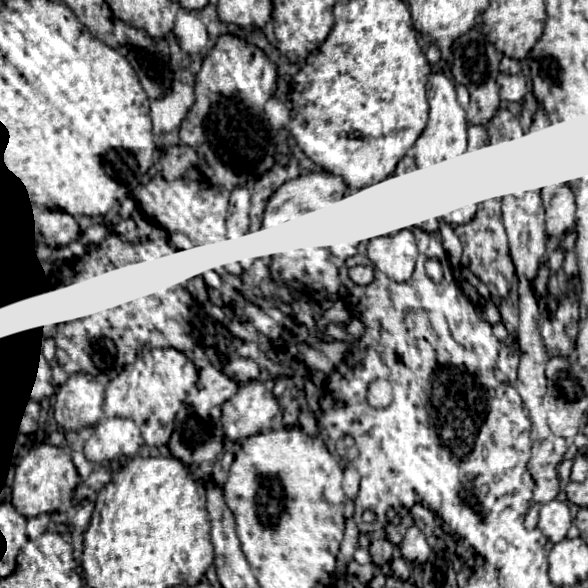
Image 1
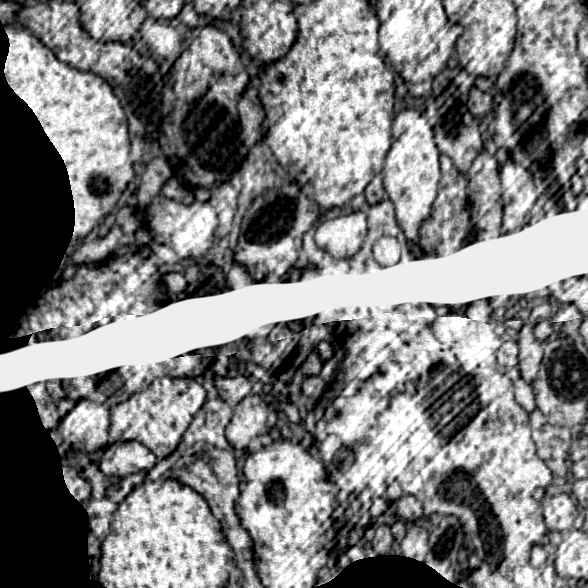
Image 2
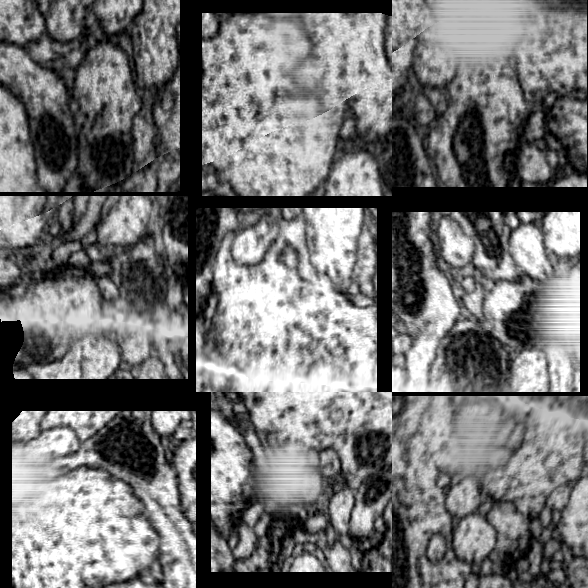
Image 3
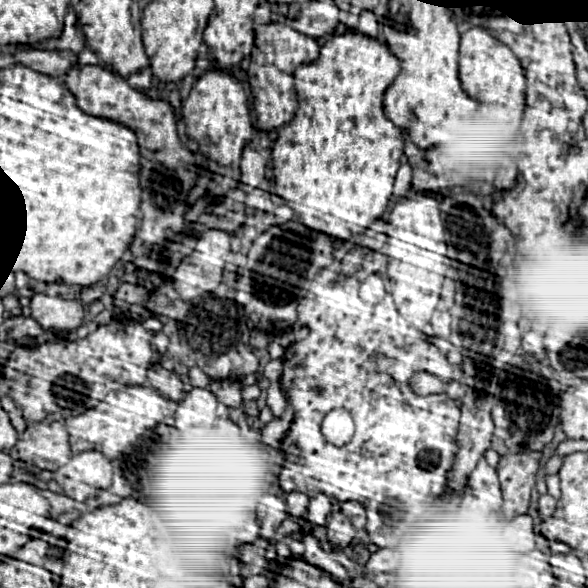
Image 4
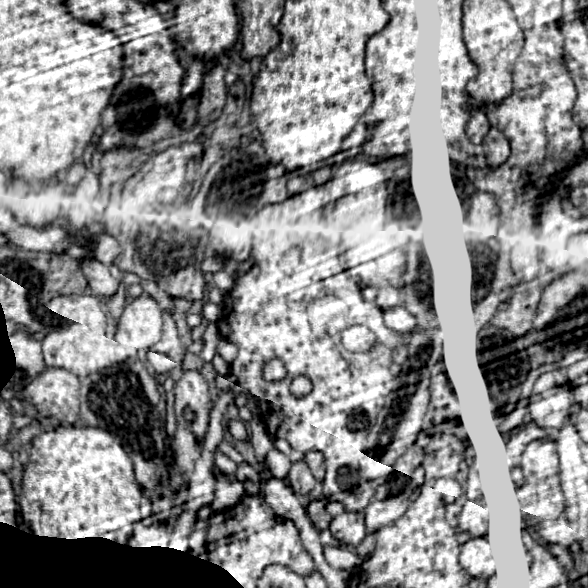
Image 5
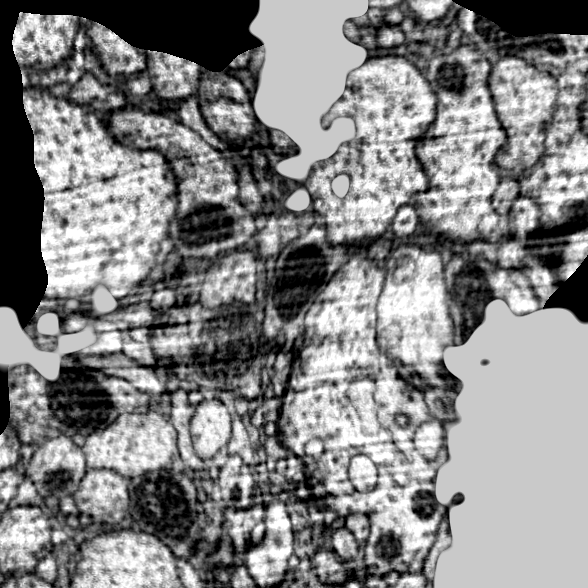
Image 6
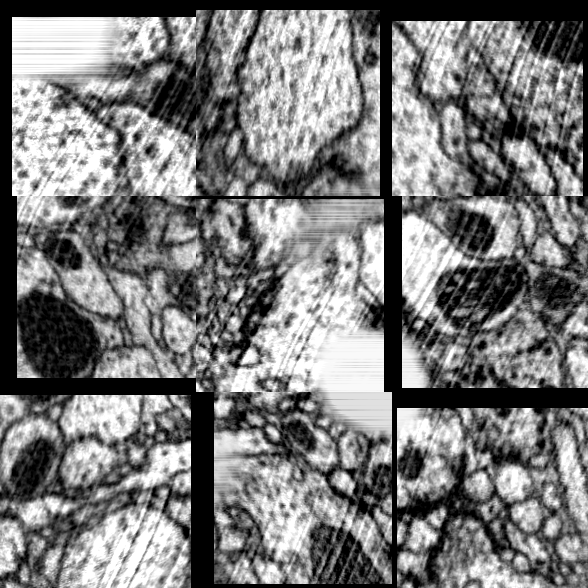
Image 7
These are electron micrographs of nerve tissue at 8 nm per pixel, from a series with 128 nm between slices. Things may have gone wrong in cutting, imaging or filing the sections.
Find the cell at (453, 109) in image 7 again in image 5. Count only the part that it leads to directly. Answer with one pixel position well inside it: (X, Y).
(479, 127)

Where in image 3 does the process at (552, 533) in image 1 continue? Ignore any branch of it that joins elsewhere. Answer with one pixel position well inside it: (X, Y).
(462, 500)

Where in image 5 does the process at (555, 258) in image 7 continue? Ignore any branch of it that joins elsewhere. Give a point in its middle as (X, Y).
(524, 261)

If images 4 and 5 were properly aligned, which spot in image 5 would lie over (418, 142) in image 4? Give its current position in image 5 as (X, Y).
(386, 98)

